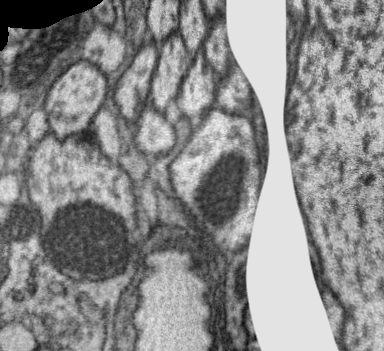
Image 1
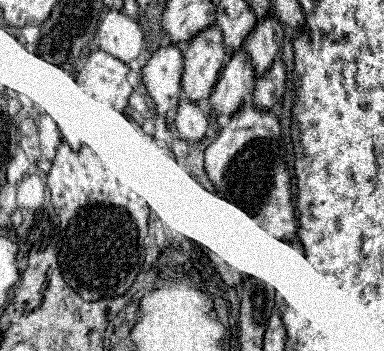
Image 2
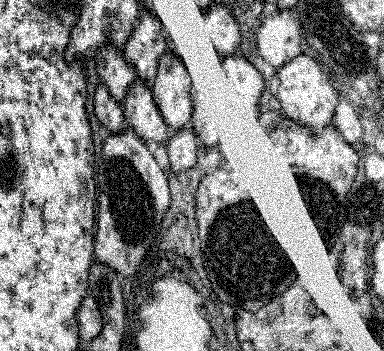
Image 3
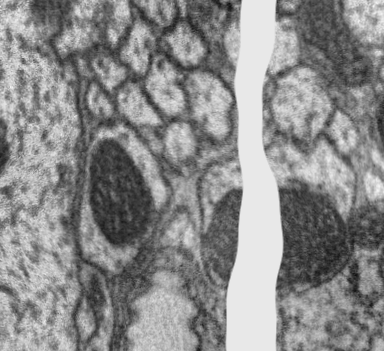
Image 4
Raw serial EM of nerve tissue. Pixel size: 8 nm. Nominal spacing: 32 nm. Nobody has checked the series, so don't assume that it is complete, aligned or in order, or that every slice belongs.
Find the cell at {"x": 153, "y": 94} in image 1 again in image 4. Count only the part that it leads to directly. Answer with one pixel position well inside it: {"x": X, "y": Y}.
{"x": 162, "y": 85}

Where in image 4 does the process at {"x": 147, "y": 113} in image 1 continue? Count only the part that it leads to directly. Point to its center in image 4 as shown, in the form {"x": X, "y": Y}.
{"x": 180, "y": 139}

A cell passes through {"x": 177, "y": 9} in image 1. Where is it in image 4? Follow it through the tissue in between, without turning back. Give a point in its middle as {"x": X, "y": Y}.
{"x": 182, "y": 44}

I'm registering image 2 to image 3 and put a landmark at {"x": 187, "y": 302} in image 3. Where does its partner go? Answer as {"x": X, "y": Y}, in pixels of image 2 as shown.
{"x": 161, "y": 308}

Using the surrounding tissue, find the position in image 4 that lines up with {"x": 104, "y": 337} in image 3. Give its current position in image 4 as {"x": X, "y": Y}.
{"x": 97, "y": 336}

